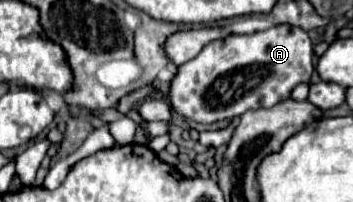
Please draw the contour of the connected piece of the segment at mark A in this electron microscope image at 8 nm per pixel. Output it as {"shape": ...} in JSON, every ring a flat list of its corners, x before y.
{"shape":[[278,24,250,36,214,40,206,44,196,58,178,66,168,88,170,106,176,114,200,124,236,118,256,108,272,108,290,98,294,86,310,82,314,72,312,56,308,34,290,24]]}

